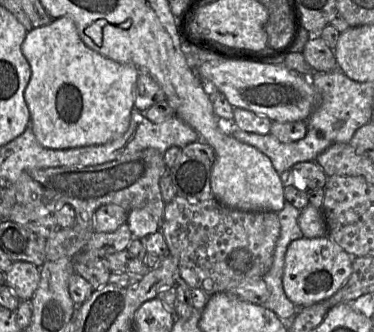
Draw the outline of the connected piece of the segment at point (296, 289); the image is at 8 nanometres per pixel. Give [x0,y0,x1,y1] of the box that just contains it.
[283,236,352,307]

